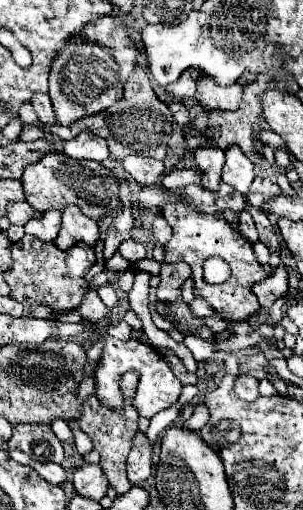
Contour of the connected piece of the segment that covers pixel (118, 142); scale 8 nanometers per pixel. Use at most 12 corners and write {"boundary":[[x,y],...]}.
{"boundary":[[138,64],[118,104],[72,126],[38,124],[62,140],[86,130],[114,158],[164,160],[172,114]]}

